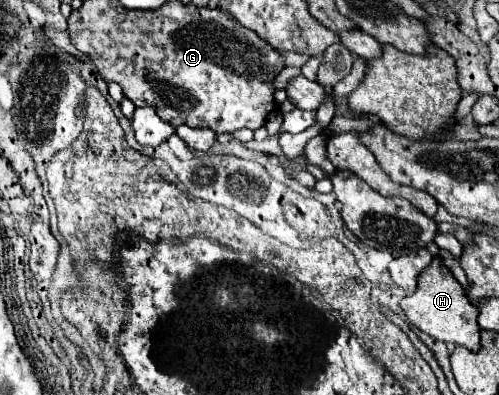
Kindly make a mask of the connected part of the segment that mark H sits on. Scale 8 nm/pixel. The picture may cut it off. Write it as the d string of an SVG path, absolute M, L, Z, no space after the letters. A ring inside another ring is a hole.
M433 259L433 263L423 269L417 279L417 289L401 299L401 309L407 319L419 327L423 333L453 345L463 345L471 351L479 351L479 323L477 323L477 307L469 303L463 287L451 275L451 271L441 263L441 259Z

